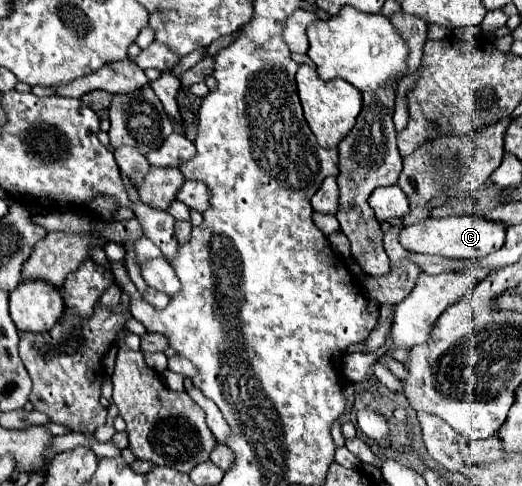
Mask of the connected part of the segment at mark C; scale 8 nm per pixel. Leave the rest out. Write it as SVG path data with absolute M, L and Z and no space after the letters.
M476 215L440 217L440 219L430 217L428 221L402 227L398 237L400 244L410 252L440 255L450 259L472 259L472 261L498 251L504 245L504 239L506 239L506 227L502 223L494 223Z

